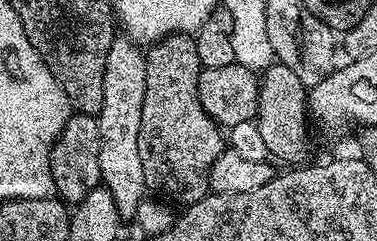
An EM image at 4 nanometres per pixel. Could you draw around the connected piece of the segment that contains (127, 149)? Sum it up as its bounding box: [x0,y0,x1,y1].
[100,40,146,218]

